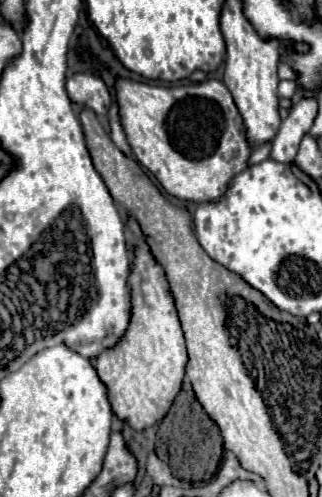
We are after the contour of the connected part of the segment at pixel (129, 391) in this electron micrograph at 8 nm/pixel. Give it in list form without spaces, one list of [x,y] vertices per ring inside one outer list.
[[[135,220],[127,222],[127,230],[135,244],[129,276],[129,286],[133,290],[133,320],[125,332],[125,340],[95,360],[95,370],[99,380],[107,386],[113,414],[135,432],[143,432],[167,416],[175,396],[181,392],[189,358],[165,272],[161,272],[161,266],[153,260]]]

